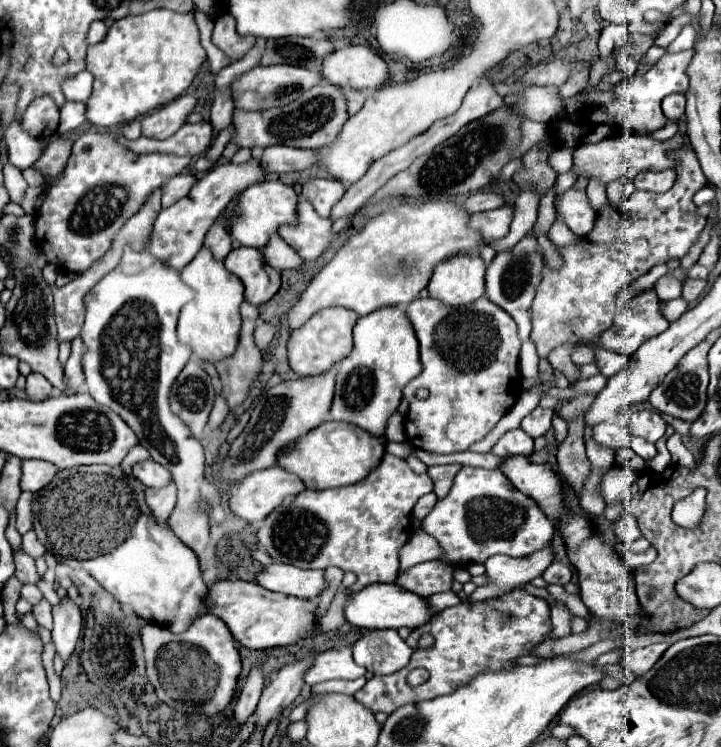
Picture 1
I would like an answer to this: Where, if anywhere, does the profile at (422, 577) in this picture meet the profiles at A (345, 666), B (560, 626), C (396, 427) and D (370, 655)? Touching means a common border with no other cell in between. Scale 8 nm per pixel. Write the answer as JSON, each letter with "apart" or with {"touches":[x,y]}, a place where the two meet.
{"A":"apart","B":"apart","C":"apart","D":"apart"}

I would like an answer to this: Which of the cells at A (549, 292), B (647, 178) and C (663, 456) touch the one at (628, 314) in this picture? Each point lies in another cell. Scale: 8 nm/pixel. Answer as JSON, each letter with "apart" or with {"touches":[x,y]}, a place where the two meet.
{"A":{"touches":[613,319]},"B":"apart","C":"apart"}

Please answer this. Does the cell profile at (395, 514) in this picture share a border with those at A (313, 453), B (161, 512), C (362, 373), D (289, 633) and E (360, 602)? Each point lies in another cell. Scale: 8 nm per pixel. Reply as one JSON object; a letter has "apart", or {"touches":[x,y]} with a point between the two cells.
{"A":{"touches":[349,484]},"B":"apart","C":"apart","D":{"touches":[317,626]},"E":{"touches":[358,591]}}

